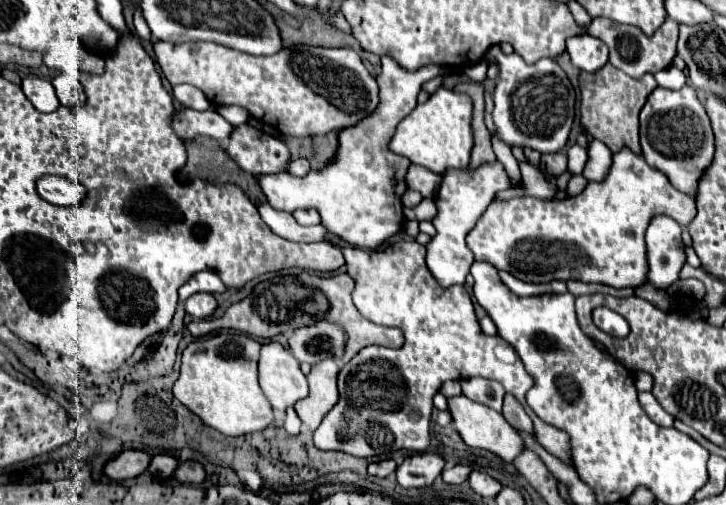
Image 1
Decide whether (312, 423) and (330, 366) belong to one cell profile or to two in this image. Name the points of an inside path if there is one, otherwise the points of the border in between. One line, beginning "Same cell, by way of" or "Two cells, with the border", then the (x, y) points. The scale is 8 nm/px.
Same cell, by way of (318, 395)

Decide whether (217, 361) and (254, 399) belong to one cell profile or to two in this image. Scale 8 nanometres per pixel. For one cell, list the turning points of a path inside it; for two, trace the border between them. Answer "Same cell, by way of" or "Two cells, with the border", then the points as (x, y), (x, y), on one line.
Same cell, by way of (237, 380)

